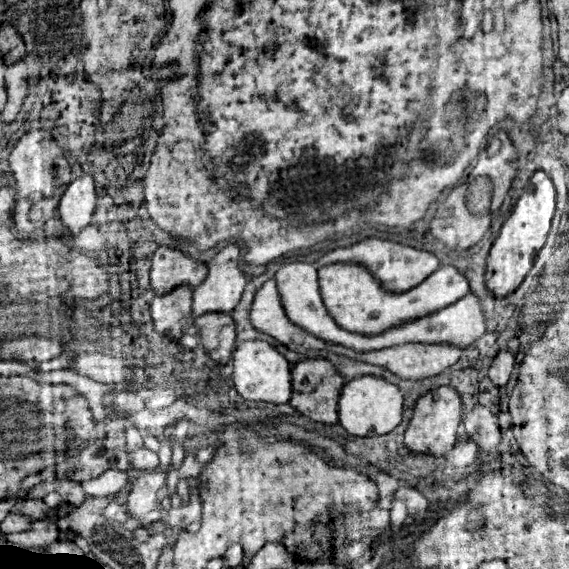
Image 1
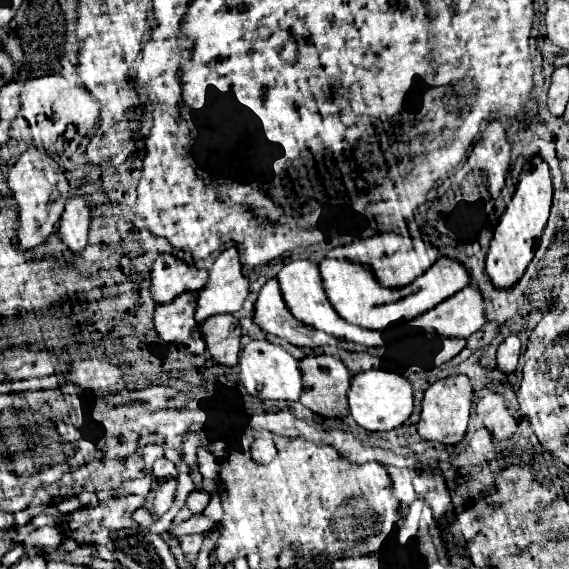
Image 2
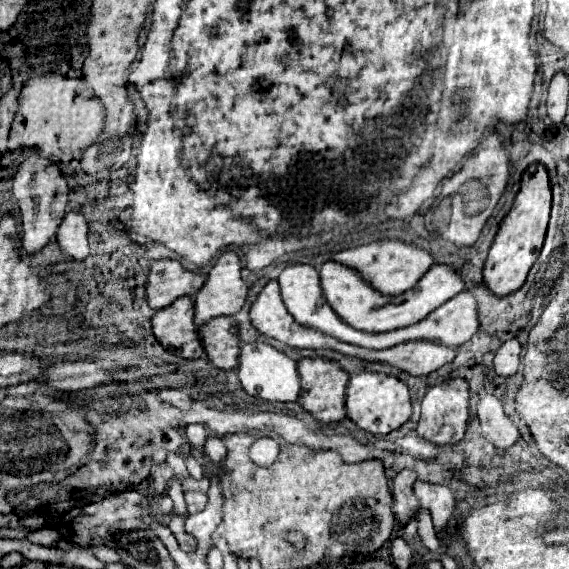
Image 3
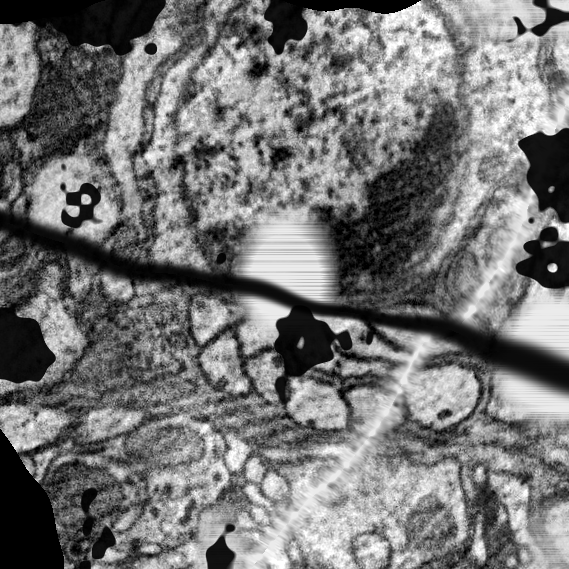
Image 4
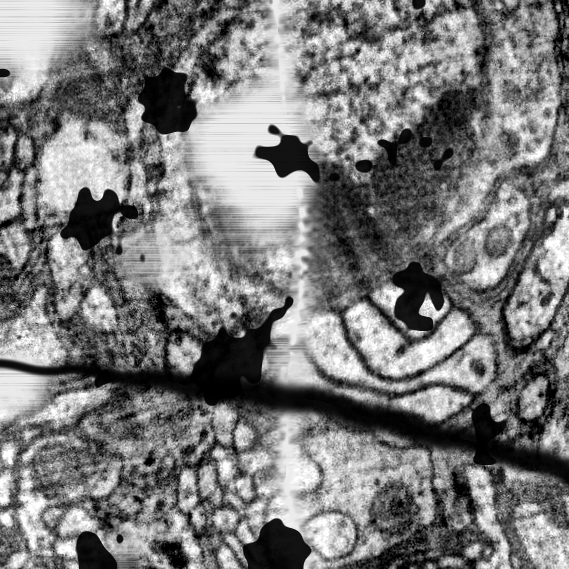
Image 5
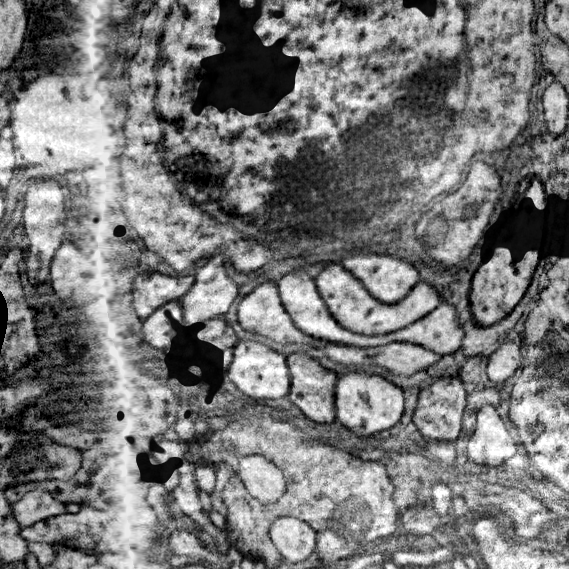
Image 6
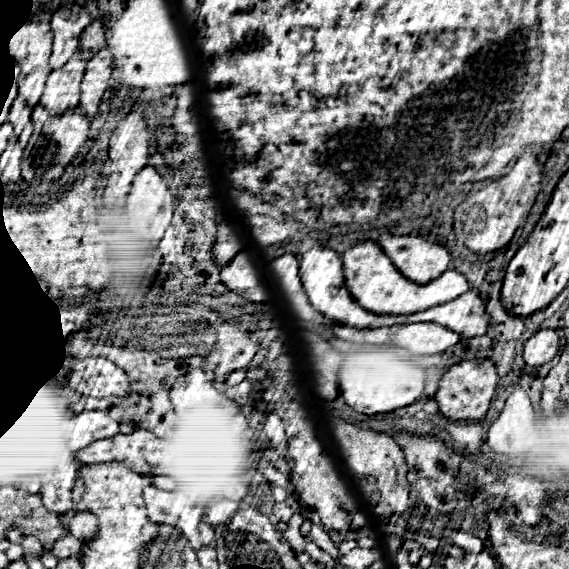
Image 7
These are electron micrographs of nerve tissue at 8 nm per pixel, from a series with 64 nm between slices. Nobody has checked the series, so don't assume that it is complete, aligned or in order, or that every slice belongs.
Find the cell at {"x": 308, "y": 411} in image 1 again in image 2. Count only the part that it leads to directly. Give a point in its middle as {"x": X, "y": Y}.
{"x": 326, "y": 380}

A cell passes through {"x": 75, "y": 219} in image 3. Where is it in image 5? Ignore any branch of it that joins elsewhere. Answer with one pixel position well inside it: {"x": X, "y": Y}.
{"x": 98, "y": 313}

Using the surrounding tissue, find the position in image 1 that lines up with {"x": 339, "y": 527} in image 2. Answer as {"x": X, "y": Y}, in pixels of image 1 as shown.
{"x": 319, "y": 534}

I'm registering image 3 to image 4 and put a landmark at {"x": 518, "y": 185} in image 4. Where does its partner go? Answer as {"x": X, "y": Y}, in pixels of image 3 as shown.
{"x": 494, "y": 150}

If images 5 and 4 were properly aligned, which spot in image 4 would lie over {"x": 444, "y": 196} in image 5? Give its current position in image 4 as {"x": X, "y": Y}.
{"x": 439, "y": 219}

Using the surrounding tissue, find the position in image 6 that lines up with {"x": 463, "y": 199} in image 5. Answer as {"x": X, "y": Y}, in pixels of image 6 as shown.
{"x": 436, "y": 168}

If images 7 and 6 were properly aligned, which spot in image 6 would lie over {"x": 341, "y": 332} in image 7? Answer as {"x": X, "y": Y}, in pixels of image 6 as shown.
{"x": 329, "y": 356}

